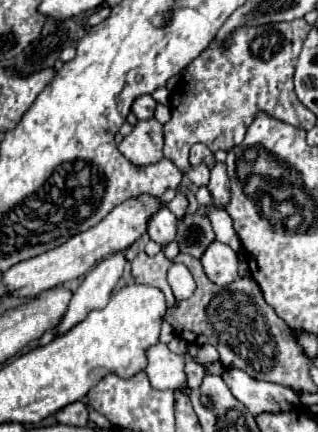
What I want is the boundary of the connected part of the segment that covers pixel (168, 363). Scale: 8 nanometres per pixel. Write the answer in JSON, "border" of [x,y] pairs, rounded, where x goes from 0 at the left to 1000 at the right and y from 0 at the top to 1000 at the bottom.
{"border":[[[494,792],[462,810],[462,847],[456,866],[469,884],[494,903],[550,903],[582,898],[582,861],[575,861],[582,829],[544,819],[519,796]]]}

